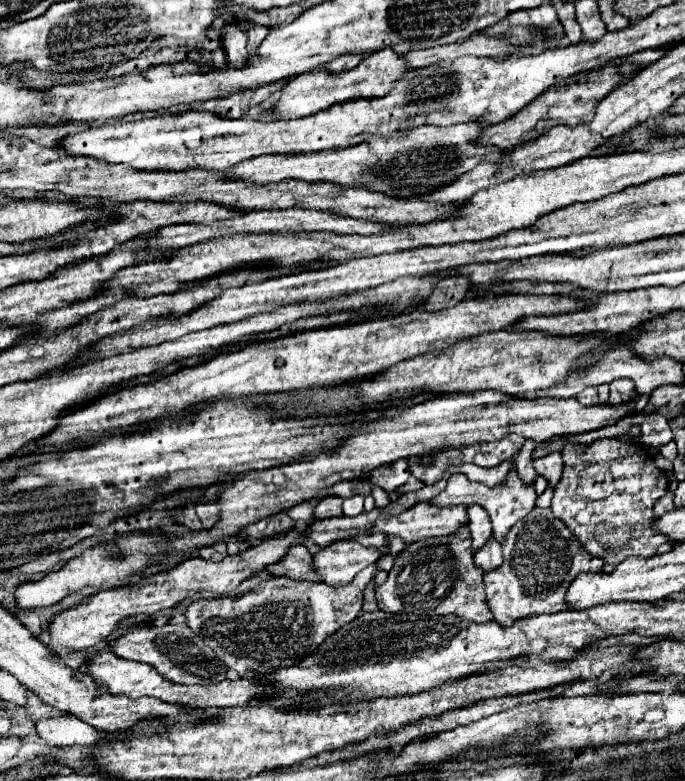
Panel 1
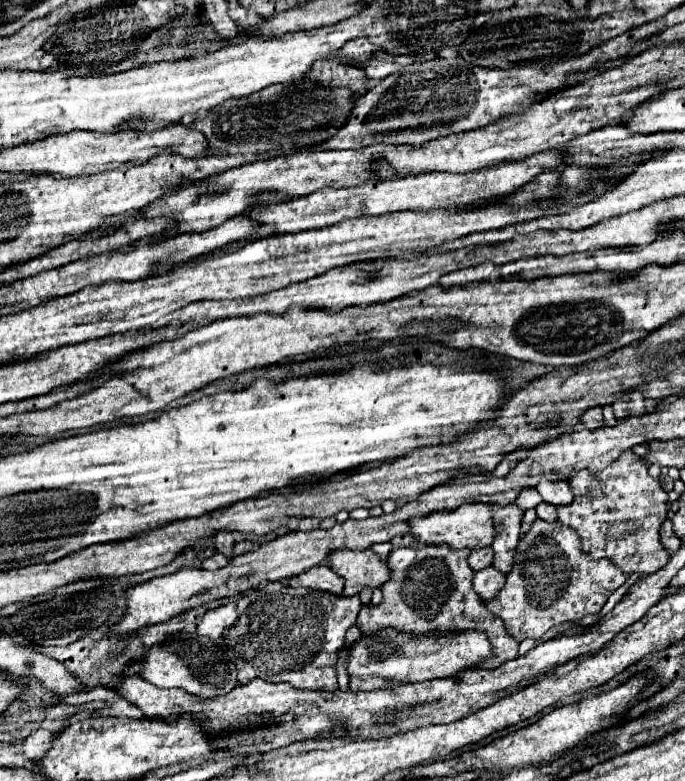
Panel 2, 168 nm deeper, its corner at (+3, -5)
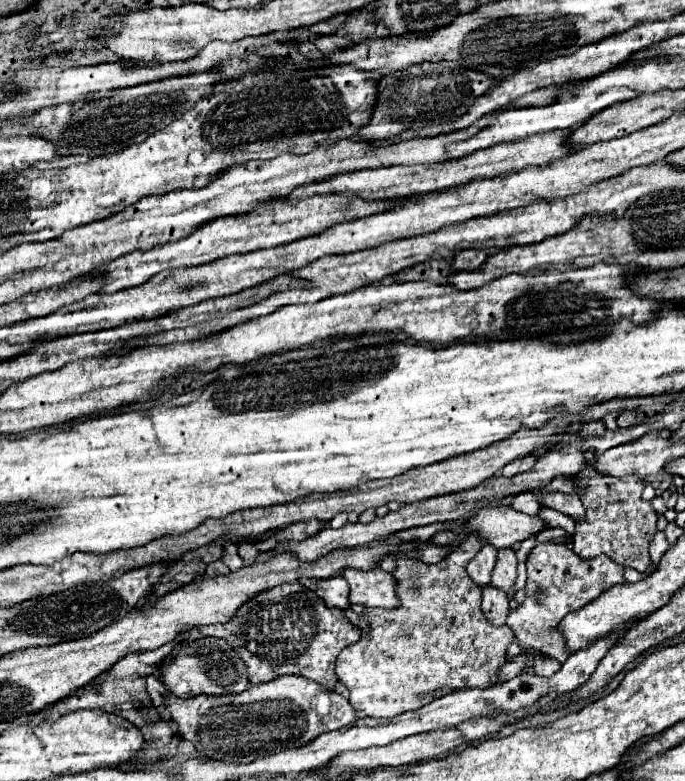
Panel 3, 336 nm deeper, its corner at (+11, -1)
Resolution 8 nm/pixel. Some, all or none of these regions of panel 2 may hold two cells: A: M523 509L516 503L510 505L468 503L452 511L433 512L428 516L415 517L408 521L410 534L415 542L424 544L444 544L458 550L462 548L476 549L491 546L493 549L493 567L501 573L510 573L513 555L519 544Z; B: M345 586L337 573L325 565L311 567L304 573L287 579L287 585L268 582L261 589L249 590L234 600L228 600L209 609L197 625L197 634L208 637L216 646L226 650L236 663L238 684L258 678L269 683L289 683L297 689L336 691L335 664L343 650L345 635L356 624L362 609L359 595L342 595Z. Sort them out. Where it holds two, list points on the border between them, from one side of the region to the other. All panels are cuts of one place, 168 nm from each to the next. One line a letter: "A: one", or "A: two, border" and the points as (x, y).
A: two, border (489, 504), (495, 527), (491, 545)
B: two, border (287, 585), (294, 587), (305, 586), (341, 595)

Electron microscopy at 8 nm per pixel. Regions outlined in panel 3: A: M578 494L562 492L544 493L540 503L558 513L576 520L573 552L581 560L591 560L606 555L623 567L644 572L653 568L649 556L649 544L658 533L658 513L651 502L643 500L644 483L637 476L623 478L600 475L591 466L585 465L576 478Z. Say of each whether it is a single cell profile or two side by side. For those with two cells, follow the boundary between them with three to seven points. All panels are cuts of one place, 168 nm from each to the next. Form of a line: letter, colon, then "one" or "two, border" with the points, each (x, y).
A: two, border (578, 493), (585, 515), (576, 520)

